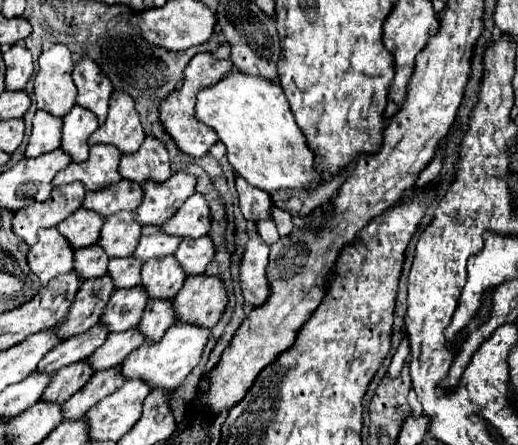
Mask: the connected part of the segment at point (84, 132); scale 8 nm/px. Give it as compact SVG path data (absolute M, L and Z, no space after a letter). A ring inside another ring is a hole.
M74 106L62 118L62 144L60 148L72 158L72 162L84 162L88 158L88 138L98 128L98 120L90 110Z

